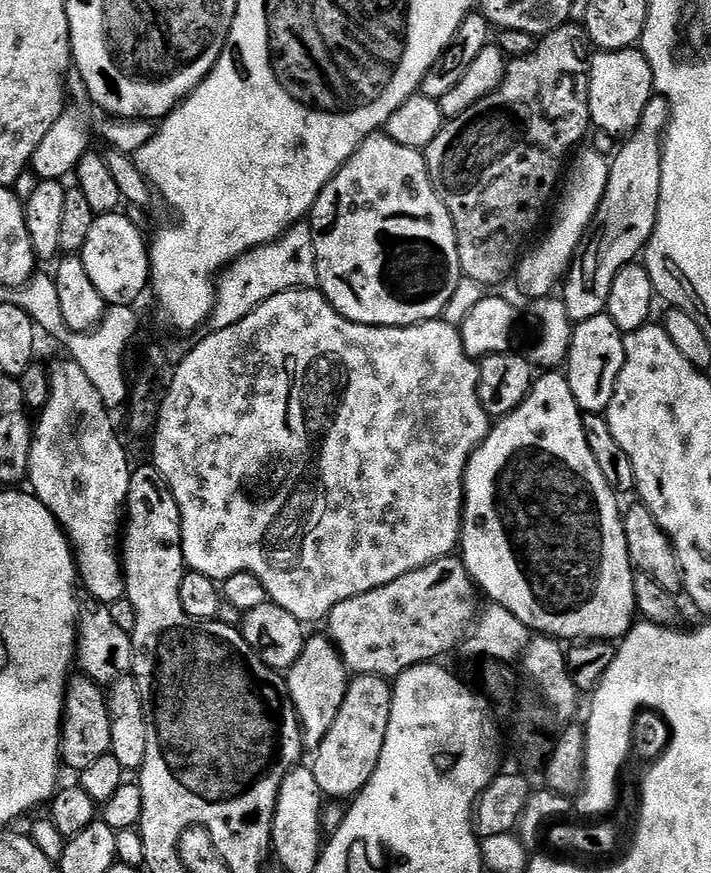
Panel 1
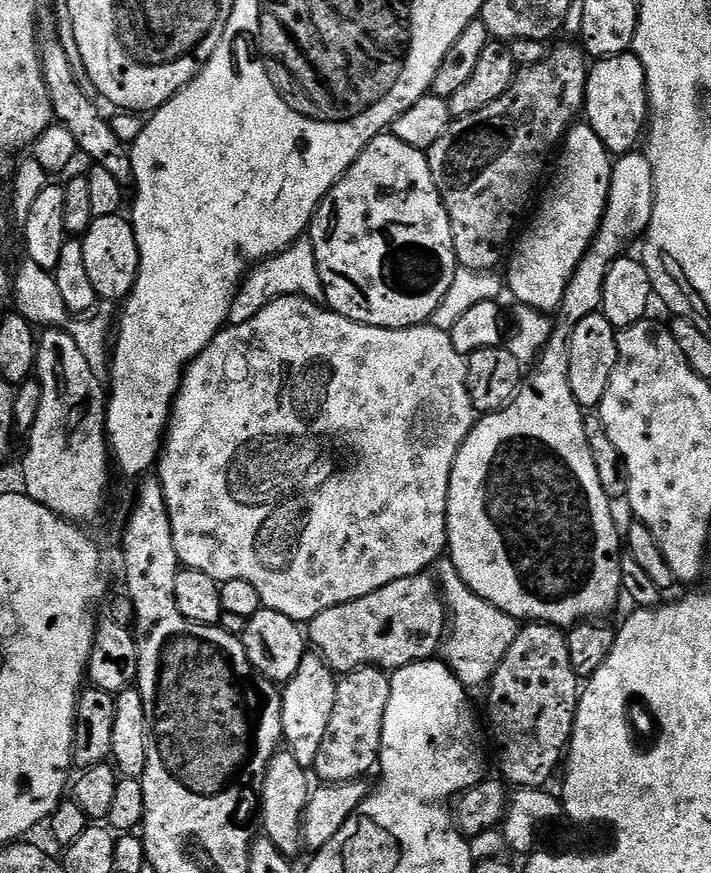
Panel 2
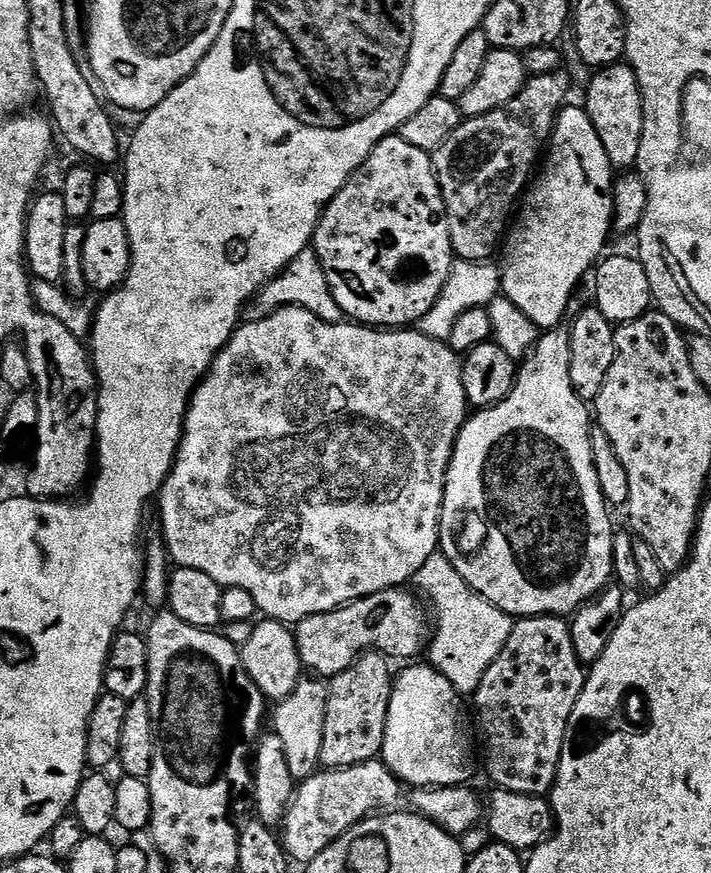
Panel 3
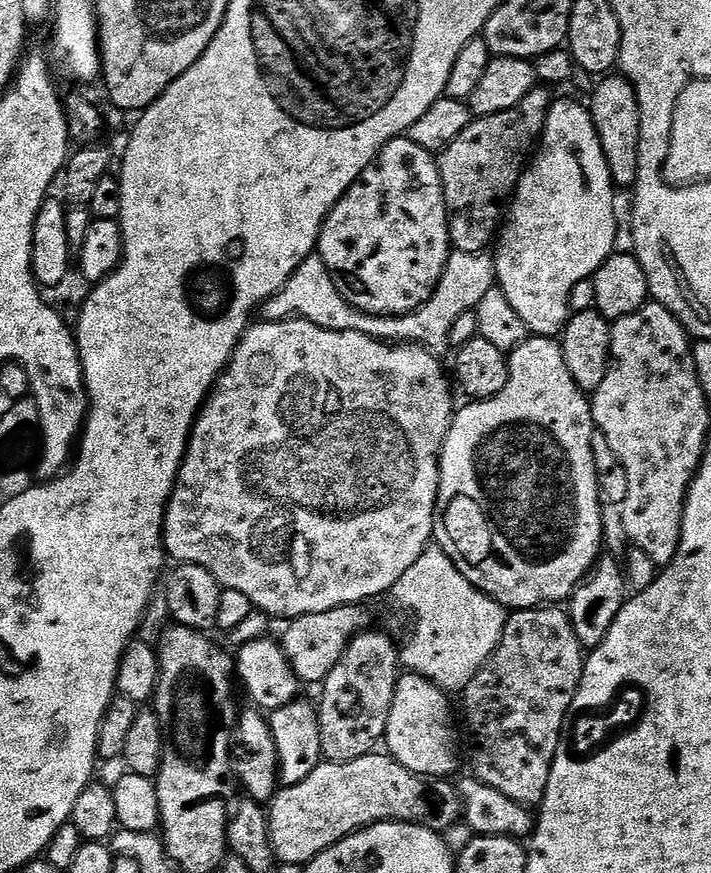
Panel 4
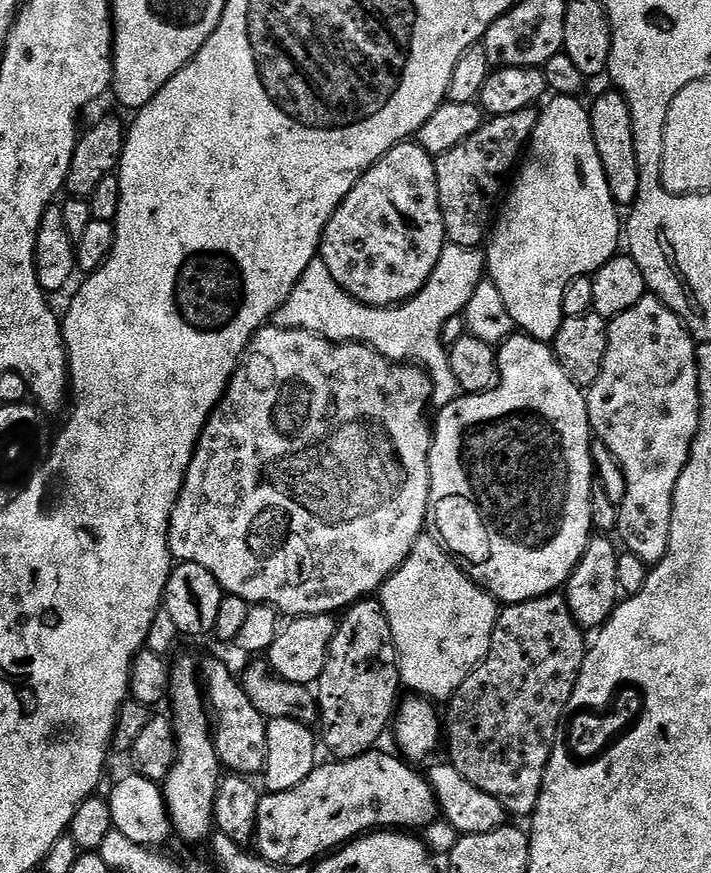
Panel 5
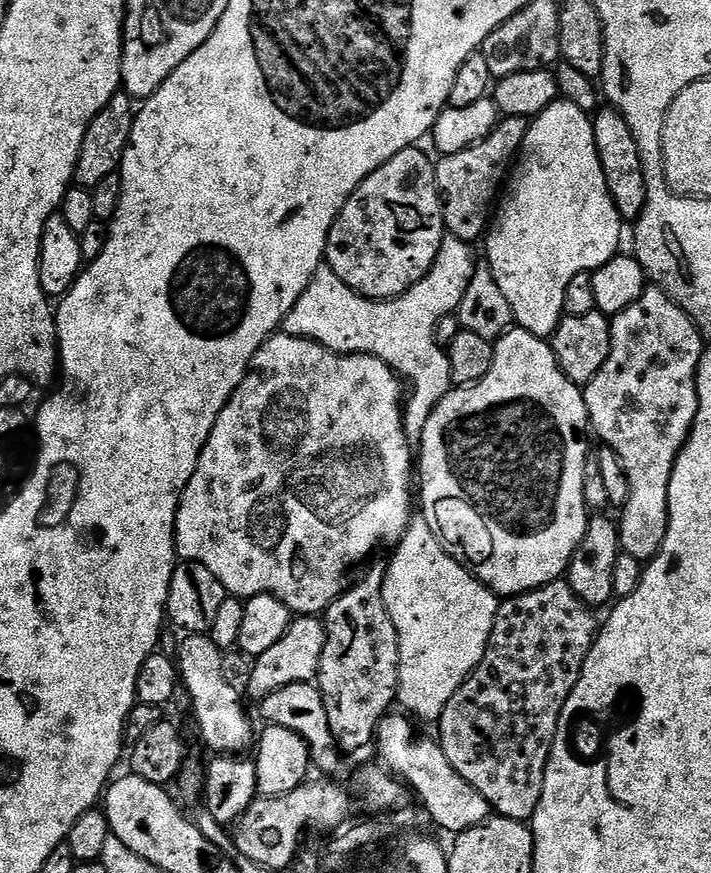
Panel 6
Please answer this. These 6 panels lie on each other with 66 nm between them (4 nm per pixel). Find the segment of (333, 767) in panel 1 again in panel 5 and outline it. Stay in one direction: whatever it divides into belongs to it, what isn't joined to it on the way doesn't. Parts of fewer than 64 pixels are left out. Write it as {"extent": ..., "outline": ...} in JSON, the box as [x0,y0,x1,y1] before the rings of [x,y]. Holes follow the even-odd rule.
{"extent":[314,599,402,760],"outline":[[[379,599],[357,600],[339,617],[336,633],[330,642],[328,661],[315,685],[314,695],[318,701],[319,739],[322,741],[323,747],[325,744],[333,752],[336,760],[358,758],[362,754],[373,751],[379,745],[376,743],[383,738],[384,731],[387,728],[389,731],[398,701],[402,696],[402,685],[400,683],[400,663],[396,657],[390,622],[384,617]]]}

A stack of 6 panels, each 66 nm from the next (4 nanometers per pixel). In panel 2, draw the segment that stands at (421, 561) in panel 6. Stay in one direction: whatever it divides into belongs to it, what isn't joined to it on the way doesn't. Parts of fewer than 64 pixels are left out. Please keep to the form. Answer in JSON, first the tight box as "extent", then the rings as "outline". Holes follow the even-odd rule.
{"extent":[434,559,518,690],"outline":[[[441,559],[435,565],[434,572],[444,597],[444,607],[450,617],[450,627],[442,641],[442,659],[464,683],[465,688],[475,690],[479,684],[484,686],[491,681],[496,667],[502,658],[506,658],[506,650],[510,650],[518,631],[518,621],[510,614],[498,610],[498,606],[475,596],[466,582],[462,582],[451,559]]]}

